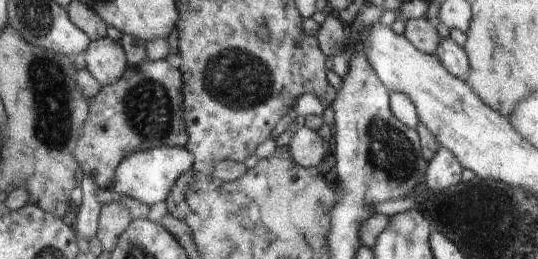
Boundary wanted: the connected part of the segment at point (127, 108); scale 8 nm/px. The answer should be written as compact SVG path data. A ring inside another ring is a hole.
M147 59L140 65L127 66L118 81L101 86L100 93L90 100L88 117L82 125L82 135L74 149L74 157L80 165L83 175L92 177L92 181L100 187L100 190L106 189L106 187L112 187L116 168L126 155L162 145L185 147L188 134L186 133L184 112L182 76L178 68L173 67L166 59L156 61Z

